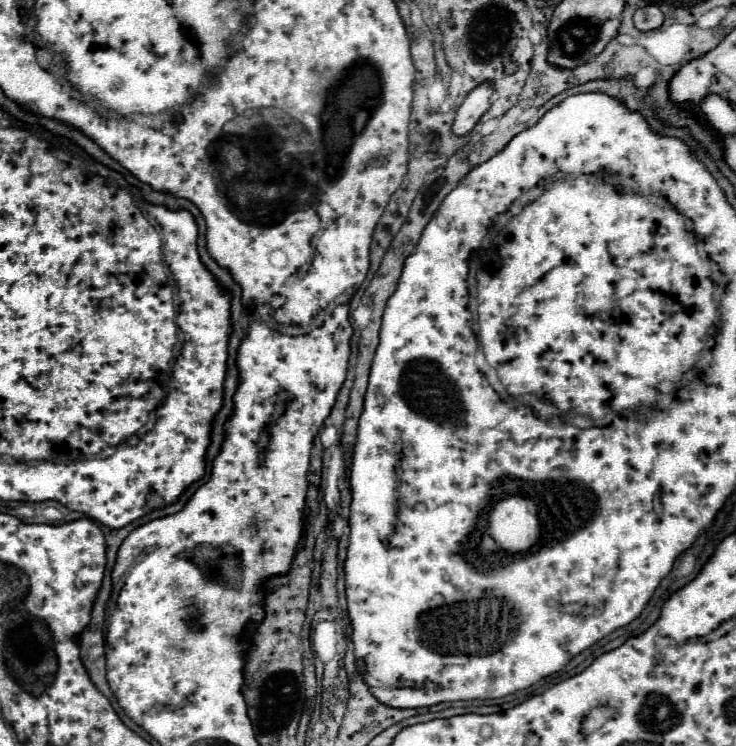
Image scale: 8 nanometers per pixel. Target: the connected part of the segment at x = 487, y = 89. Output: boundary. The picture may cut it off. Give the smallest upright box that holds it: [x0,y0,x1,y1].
[453,82,493,136]

